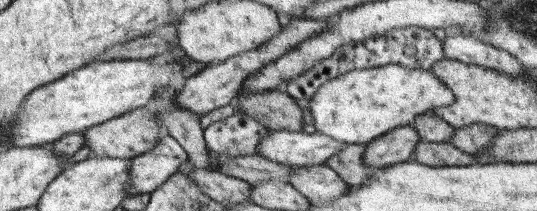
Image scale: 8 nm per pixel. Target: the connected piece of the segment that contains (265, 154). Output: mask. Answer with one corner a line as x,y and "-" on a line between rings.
270,130
270,134
266,134
266,138
262,138
258,144
258,156
288,168
324,166
330,156
336,156
344,146
344,142
316,132
304,134

